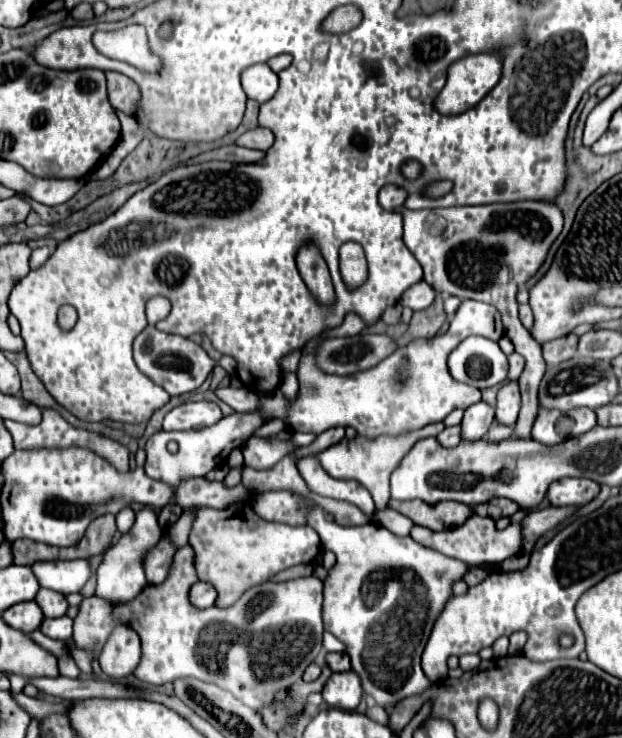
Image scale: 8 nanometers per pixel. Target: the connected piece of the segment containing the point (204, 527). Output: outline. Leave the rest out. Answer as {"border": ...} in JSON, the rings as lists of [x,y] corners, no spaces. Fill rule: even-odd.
{"border":[[[248,502],[224,510],[196,508],[188,544],[196,552],[198,580],[210,582],[218,592],[214,602],[218,608],[232,606],[248,588],[270,580],[290,566],[310,564],[320,552],[320,536],[314,528],[262,520]]]}

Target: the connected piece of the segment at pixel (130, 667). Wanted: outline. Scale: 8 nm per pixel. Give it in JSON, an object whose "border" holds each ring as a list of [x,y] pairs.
{"border":[[[116,626],[98,656],[102,672],[112,680],[122,680],[134,672],[138,662],[140,662],[138,634],[128,626]]]}

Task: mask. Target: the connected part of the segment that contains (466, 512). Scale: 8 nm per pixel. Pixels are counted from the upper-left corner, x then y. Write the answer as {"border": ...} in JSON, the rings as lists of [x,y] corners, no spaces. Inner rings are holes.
{"border":[[[391,499],[389,507],[398,510],[400,514],[408,516],[414,524],[426,526],[430,530],[452,530],[472,516],[472,508],[458,502],[438,502],[438,504],[424,504],[420,500],[410,502],[396,502]]]}

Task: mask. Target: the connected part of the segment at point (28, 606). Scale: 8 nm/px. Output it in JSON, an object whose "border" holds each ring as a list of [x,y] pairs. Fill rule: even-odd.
{"border":[[[20,602],[14,608],[8,608],[2,614],[2,618],[12,628],[30,634],[30,632],[40,628],[40,624],[44,620],[44,614],[42,614],[42,610],[40,610],[40,606],[36,602]]]}

